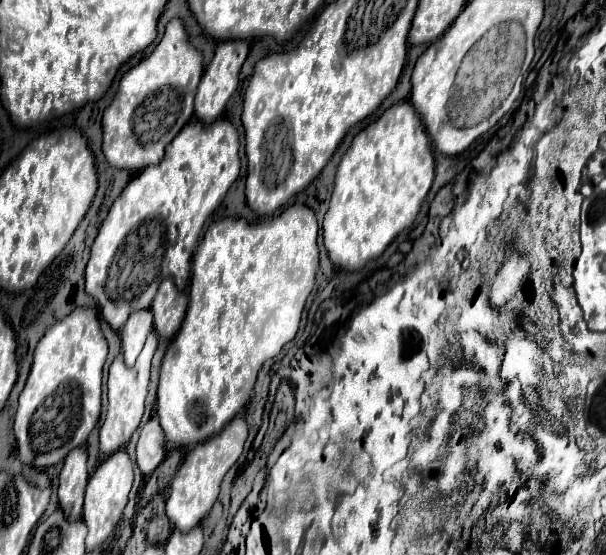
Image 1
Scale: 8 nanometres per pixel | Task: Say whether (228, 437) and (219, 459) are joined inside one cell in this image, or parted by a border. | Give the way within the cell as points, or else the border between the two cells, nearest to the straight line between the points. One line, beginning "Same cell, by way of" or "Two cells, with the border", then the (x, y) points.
Same cell, by way of (224, 449)

